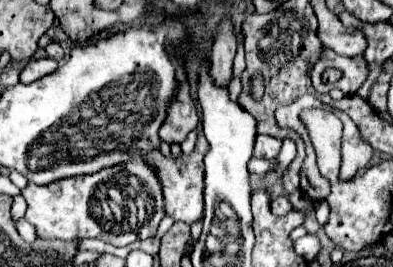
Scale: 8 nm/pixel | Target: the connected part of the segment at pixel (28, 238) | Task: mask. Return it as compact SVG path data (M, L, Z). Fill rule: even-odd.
M24 217L17 222L16 227L26 242L29 244L34 242L34 239L36 239L36 231L34 231L34 227L32 227Z

